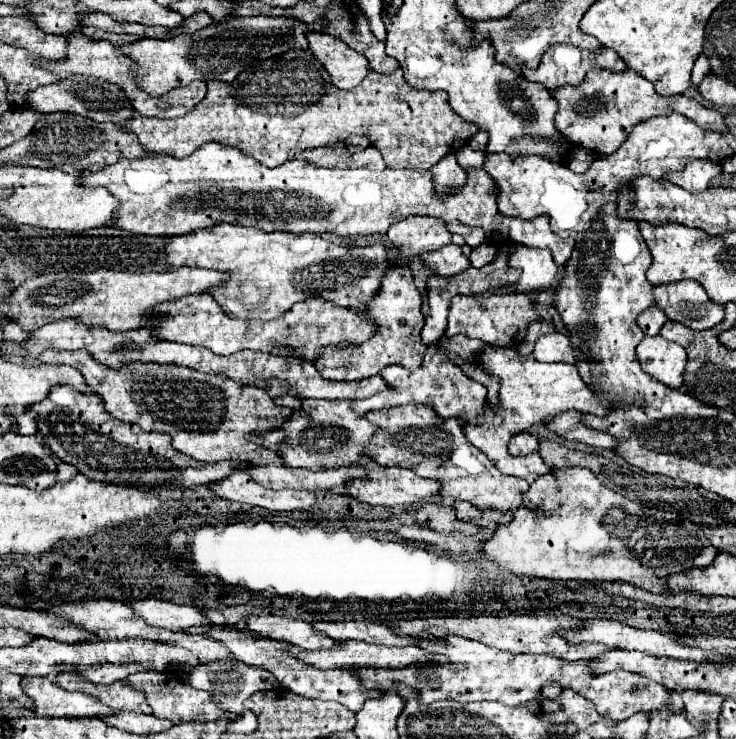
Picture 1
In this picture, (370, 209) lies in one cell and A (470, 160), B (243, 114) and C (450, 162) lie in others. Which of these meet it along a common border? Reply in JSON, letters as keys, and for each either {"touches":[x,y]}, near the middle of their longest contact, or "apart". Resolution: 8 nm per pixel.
{"A":{"touches":[473,167]},"B":{"touches":[225,146]},"C":{"touches":[432,178]}}

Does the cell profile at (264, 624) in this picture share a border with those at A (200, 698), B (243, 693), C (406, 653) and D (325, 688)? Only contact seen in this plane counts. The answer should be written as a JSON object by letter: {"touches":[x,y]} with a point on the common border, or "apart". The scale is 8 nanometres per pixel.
{"A":"apart","B":"apart","C":{"touches":[314,649]},"D":{"touches":[267,636]}}

